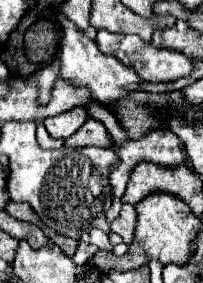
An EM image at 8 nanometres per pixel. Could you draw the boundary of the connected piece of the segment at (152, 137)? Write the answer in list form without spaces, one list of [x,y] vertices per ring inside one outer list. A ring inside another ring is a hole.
[[[149,133],[141,141],[125,141],[125,145],[113,145],[119,155],[119,163],[113,165],[113,205],[107,213],[107,223],[115,221],[121,211],[121,197],[125,193],[127,181],[137,167],[137,163],[157,163],[163,167],[179,167],[185,161],[183,145],[175,133]]]

